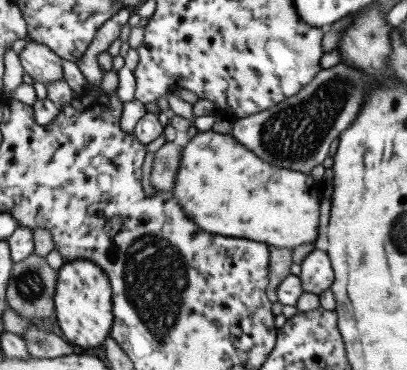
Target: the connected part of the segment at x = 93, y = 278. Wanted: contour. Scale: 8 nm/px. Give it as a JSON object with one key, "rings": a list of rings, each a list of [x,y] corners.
{"rings":[[[73,259],[59,268],[54,295],[55,316],[67,340],[78,351],[101,346],[110,336],[114,321],[112,287],[108,276],[87,259]]]}

